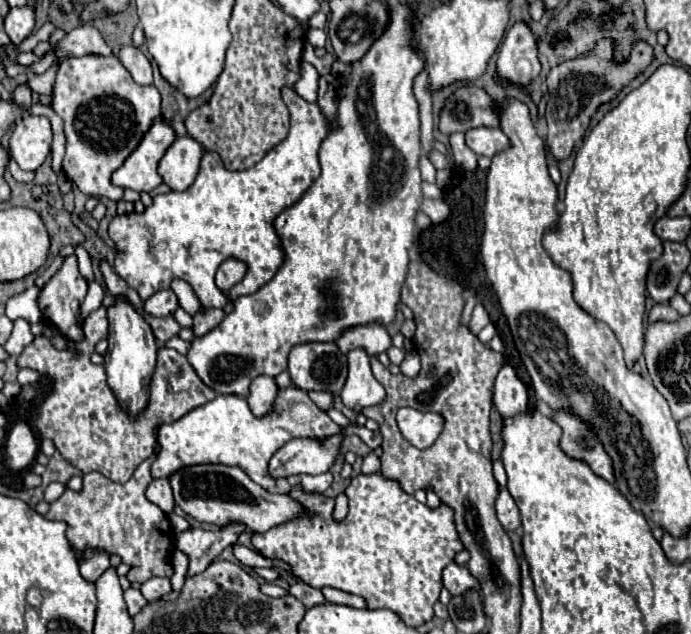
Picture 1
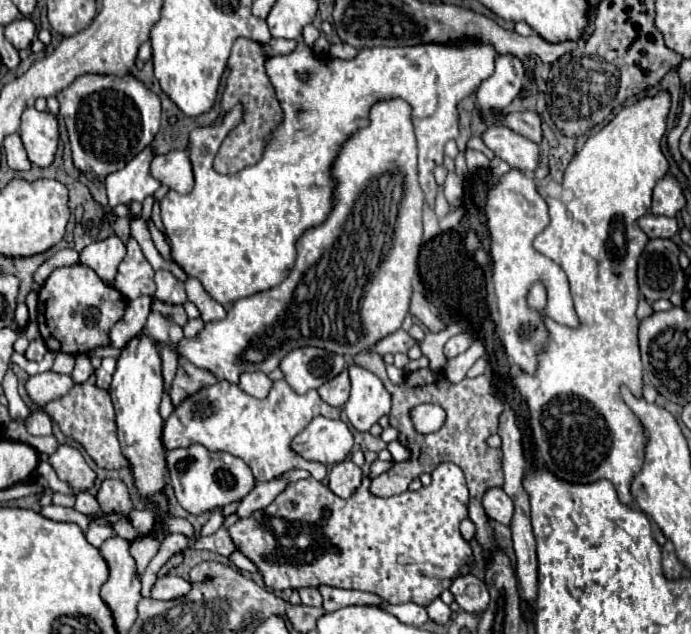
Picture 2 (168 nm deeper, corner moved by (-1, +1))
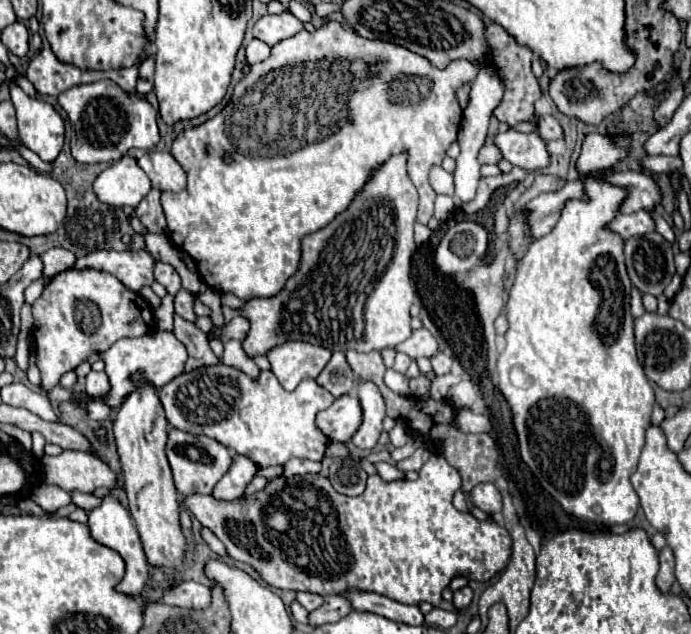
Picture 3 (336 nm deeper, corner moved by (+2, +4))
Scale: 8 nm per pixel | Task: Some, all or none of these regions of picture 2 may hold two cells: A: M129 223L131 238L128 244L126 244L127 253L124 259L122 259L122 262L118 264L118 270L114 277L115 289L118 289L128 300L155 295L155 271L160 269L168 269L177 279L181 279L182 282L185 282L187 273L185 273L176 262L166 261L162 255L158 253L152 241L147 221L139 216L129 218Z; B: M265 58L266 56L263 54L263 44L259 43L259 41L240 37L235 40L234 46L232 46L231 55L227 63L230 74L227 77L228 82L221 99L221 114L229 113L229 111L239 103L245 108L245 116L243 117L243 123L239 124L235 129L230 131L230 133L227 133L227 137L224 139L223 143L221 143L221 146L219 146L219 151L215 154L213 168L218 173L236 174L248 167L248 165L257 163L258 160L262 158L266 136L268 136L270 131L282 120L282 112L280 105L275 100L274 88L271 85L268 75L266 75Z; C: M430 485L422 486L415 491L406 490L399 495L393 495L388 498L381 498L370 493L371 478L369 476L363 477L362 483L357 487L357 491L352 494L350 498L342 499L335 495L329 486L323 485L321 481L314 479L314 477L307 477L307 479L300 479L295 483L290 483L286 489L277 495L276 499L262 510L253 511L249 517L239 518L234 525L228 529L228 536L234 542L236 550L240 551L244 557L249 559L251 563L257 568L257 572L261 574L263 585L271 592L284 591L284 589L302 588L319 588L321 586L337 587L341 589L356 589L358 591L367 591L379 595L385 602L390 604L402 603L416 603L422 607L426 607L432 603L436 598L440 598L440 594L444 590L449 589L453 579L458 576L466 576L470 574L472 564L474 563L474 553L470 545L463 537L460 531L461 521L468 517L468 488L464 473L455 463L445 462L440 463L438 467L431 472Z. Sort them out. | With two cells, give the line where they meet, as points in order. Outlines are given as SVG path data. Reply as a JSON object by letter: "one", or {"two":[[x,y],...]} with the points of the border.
{"A":{"two":[[131,238],[136,242],[144,257],[155,270]]},"B":"one","C":"one"}

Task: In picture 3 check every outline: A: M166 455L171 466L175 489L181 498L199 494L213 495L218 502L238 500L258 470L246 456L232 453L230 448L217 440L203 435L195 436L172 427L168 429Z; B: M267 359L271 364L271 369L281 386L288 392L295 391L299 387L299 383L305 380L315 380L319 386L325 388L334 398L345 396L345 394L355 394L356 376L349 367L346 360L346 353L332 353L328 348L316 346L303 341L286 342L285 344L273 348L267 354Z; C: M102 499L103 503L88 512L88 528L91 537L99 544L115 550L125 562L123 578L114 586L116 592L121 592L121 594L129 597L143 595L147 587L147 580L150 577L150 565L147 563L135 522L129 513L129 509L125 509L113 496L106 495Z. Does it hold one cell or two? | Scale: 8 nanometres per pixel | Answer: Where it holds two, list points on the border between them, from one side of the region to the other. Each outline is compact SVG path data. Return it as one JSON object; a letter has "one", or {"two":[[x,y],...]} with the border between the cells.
{"A":{"two":[[235,454],[229,470],[214,486],[212,494]]},"B":{"two":[[332,353],[323,367],[315,380]]},"C":"one"}

